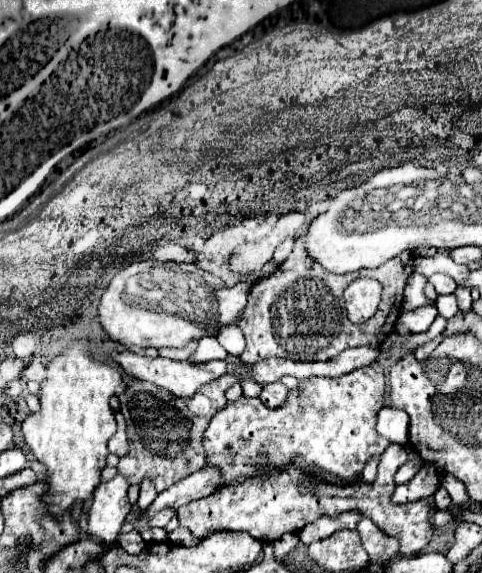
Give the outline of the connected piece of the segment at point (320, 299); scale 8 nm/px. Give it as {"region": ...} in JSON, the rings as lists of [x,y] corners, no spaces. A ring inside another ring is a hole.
{"region":[[[295,239],[295,247],[291,255],[277,267],[277,271],[269,277],[259,279],[251,291],[247,305],[237,321],[239,329],[245,335],[245,351],[241,353],[243,363],[257,363],[267,357],[283,357],[285,359],[301,359],[301,361],[329,361],[337,357],[347,347],[361,347],[365,343],[381,343],[389,333],[395,331],[395,323],[401,313],[403,289],[413,271],[413,257],[409,251],[397,255],[395,259],[383,263],[375,271],[355,271],[347,275],[331,275],[323,271],[317,263],[311,263],[307,255],[303,255],[303,239]],[[357,277],[373,277],[383,285],[381,303],[375,313],[365,323],[351,323],[347,319],[345,307],[341,303],[345,287]]]}

